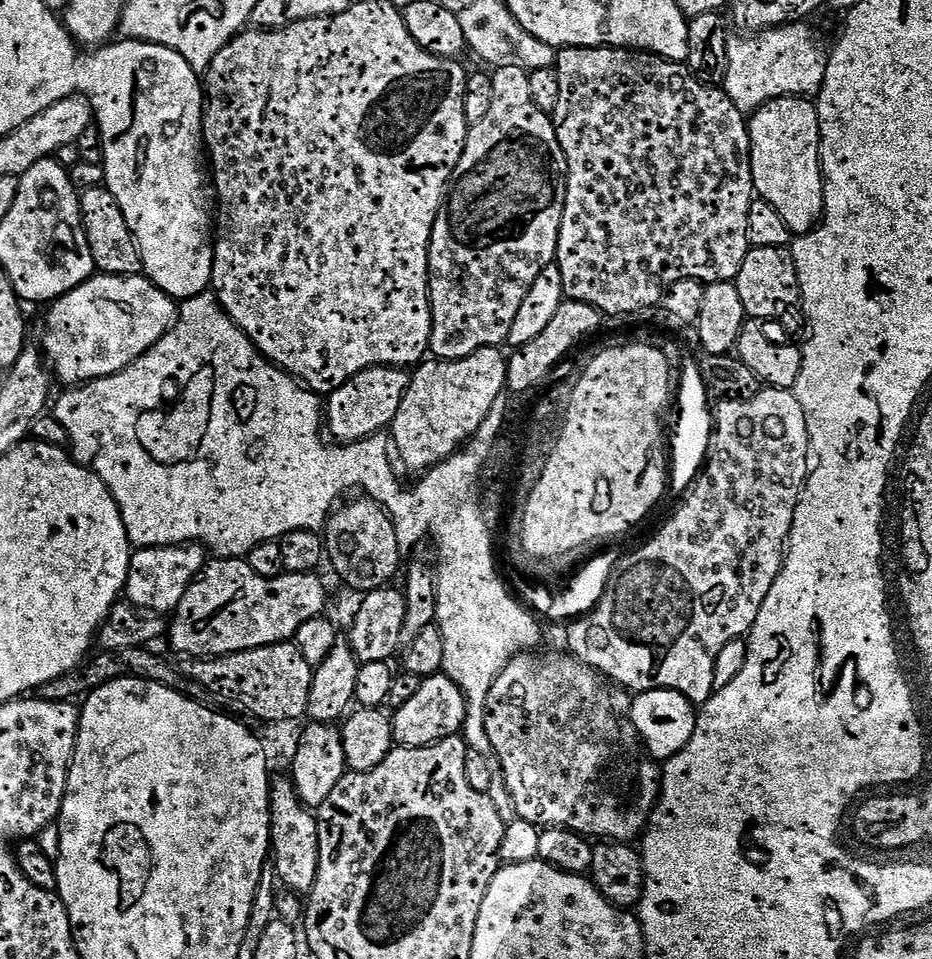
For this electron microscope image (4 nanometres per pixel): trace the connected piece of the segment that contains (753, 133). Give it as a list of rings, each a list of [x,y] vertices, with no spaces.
[[[783,96],[766,102],[751,113],[748,120],[748,141],[752,156],[752,186],[755,195],[765,200],[778,214],[793,234],[812,231],[824,215],[824,173],[820,167],[820,123],[816,105],[803,96]]]

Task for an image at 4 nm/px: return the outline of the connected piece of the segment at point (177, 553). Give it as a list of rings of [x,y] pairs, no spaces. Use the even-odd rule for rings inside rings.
[[[171,544],[161,548],[137,548],[133,551],[128,580],[124,583],[127,603],[161,614],[171,614],[182,602],[194,578],[209,563],[210,556],[203,544]]]

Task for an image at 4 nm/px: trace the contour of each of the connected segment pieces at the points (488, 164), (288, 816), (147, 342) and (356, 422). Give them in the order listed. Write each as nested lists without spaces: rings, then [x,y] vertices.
[[[504,62],[497,68],[500,69],[491,73],[494,102],[490,102],[490,114],[486,114],[486,118],[482,118],[482,122],[471,125],[468,129],[462,158],[455,170],[452,171],[450,191],[445,195],[442,210],[436,216],[432,231],[432,245],[428,247],[428,298],[432,301],[430,352],[438,360],[461,360],[474,354],[480,348],[503,345],[514,326],[514,318],[518,318],[518,310],[522,310],[522,298],[526,298],[530,286],[534,286],[534,278],[538,278],[538,274],[542,274],[542,270],[555,261],[556,247],[560,239],[560,223],[564,217],[564,203],[568,189],[568,163],[566,162],[566,154],[556,137],[553,117],[535,105],[530,94],[530,72],[527,67],[515,62]]]
[[[284,778],[271,785],[270,807],[272,809],[272,846],[270,860],[276,869],[276,879],[281,885],[296,892],[311,892],[320,861],[320,825],[317,817],[305,808],[296,793],[291,779]]]
[[[96,274],[82,286],[51,301],[48,310],[48,317],[44,320],[42,352],[50,365],[51,375],[55,379],[57,376],[64,386],[84,386],[90,380],[113,376],[133,364],[139,356],[149,352],[175,324],[178,304],[143,274],[139,276]]]
[[[377,366],[367,368],[334,389],[326,400],[326,428],[340,442],[365,440],[367,436],[383,433],[398,414],[402,398],[408,389],[409,373],[402,368]]]

